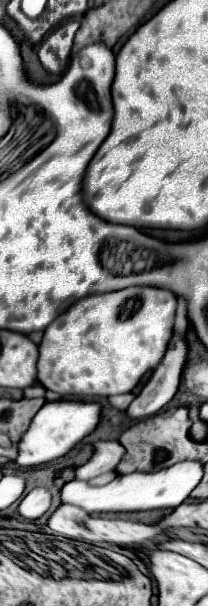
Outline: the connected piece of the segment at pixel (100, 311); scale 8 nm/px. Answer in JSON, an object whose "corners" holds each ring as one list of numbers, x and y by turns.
{"corners":[[127,287,113,293,89,295,61,313,43,333,39,343,39,383,63,397,111,397,129,393,141,377,161,363,169,339,173,337,177,297,167,289,157,287]]}

